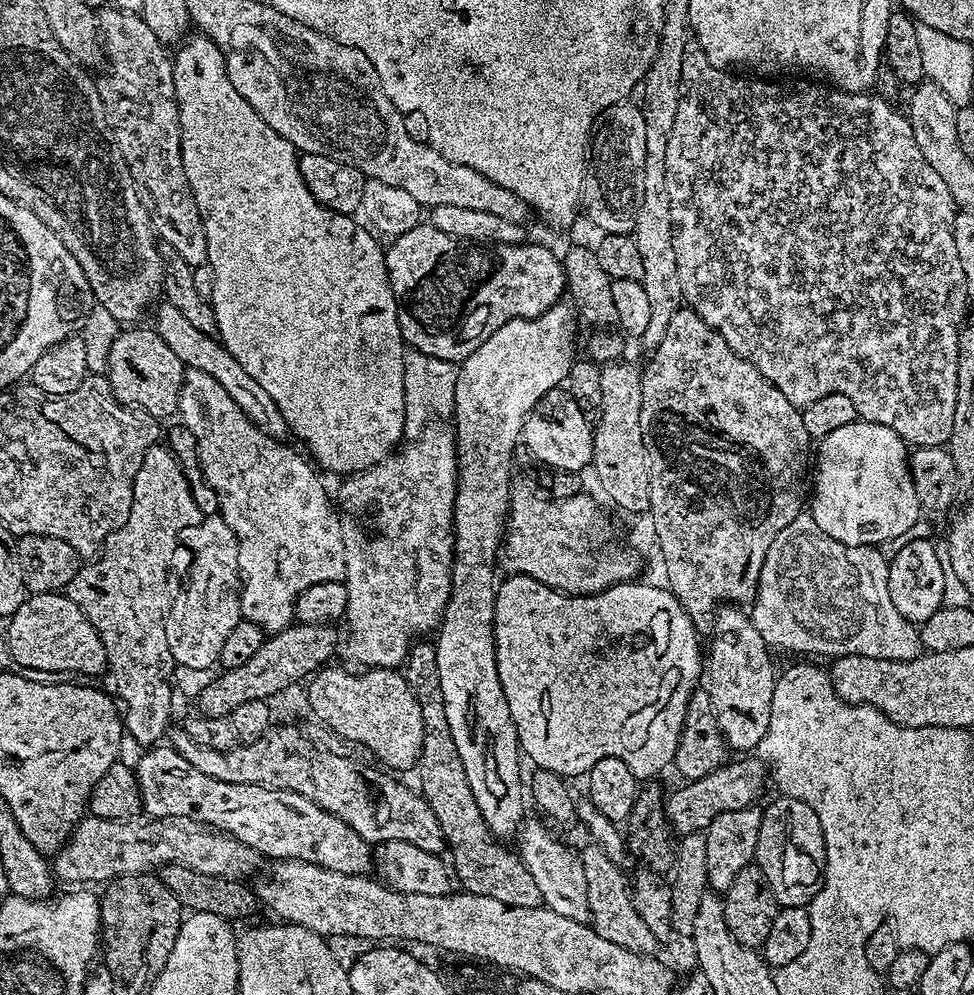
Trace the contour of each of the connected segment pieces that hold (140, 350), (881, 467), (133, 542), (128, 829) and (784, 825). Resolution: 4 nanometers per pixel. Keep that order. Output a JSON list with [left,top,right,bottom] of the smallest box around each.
[[108,326,186,418],[810,420,922,546],[66,442,204,746],[50,814,258,886],[754,794,828,908]]

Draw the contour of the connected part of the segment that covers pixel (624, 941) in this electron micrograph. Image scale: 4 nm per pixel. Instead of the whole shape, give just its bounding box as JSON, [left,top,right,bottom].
[578,850,658,954]

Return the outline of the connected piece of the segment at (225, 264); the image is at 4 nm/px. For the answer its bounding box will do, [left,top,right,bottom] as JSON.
[172,34,406,474]

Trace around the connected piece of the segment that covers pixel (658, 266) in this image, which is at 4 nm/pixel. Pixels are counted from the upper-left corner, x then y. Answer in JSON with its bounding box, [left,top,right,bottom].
[634,142,684,350]

